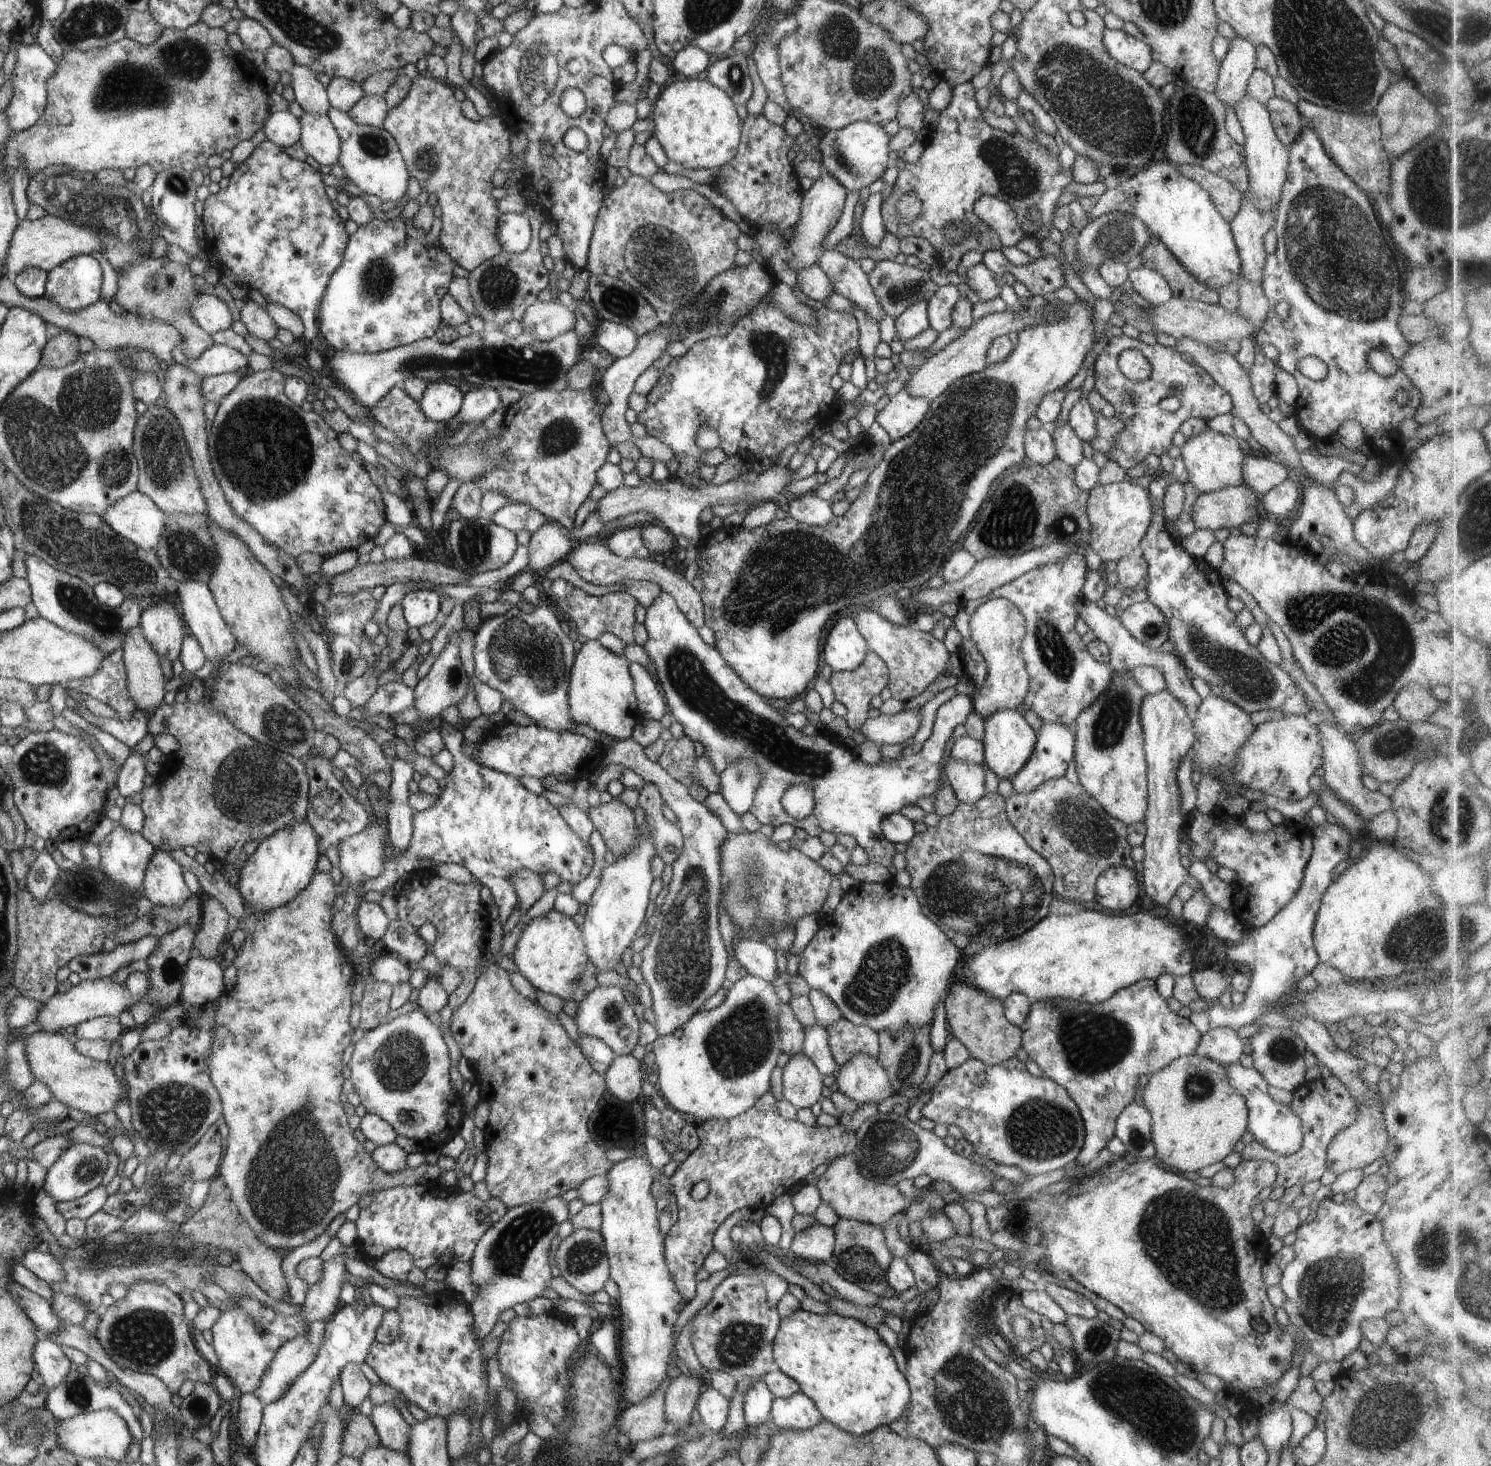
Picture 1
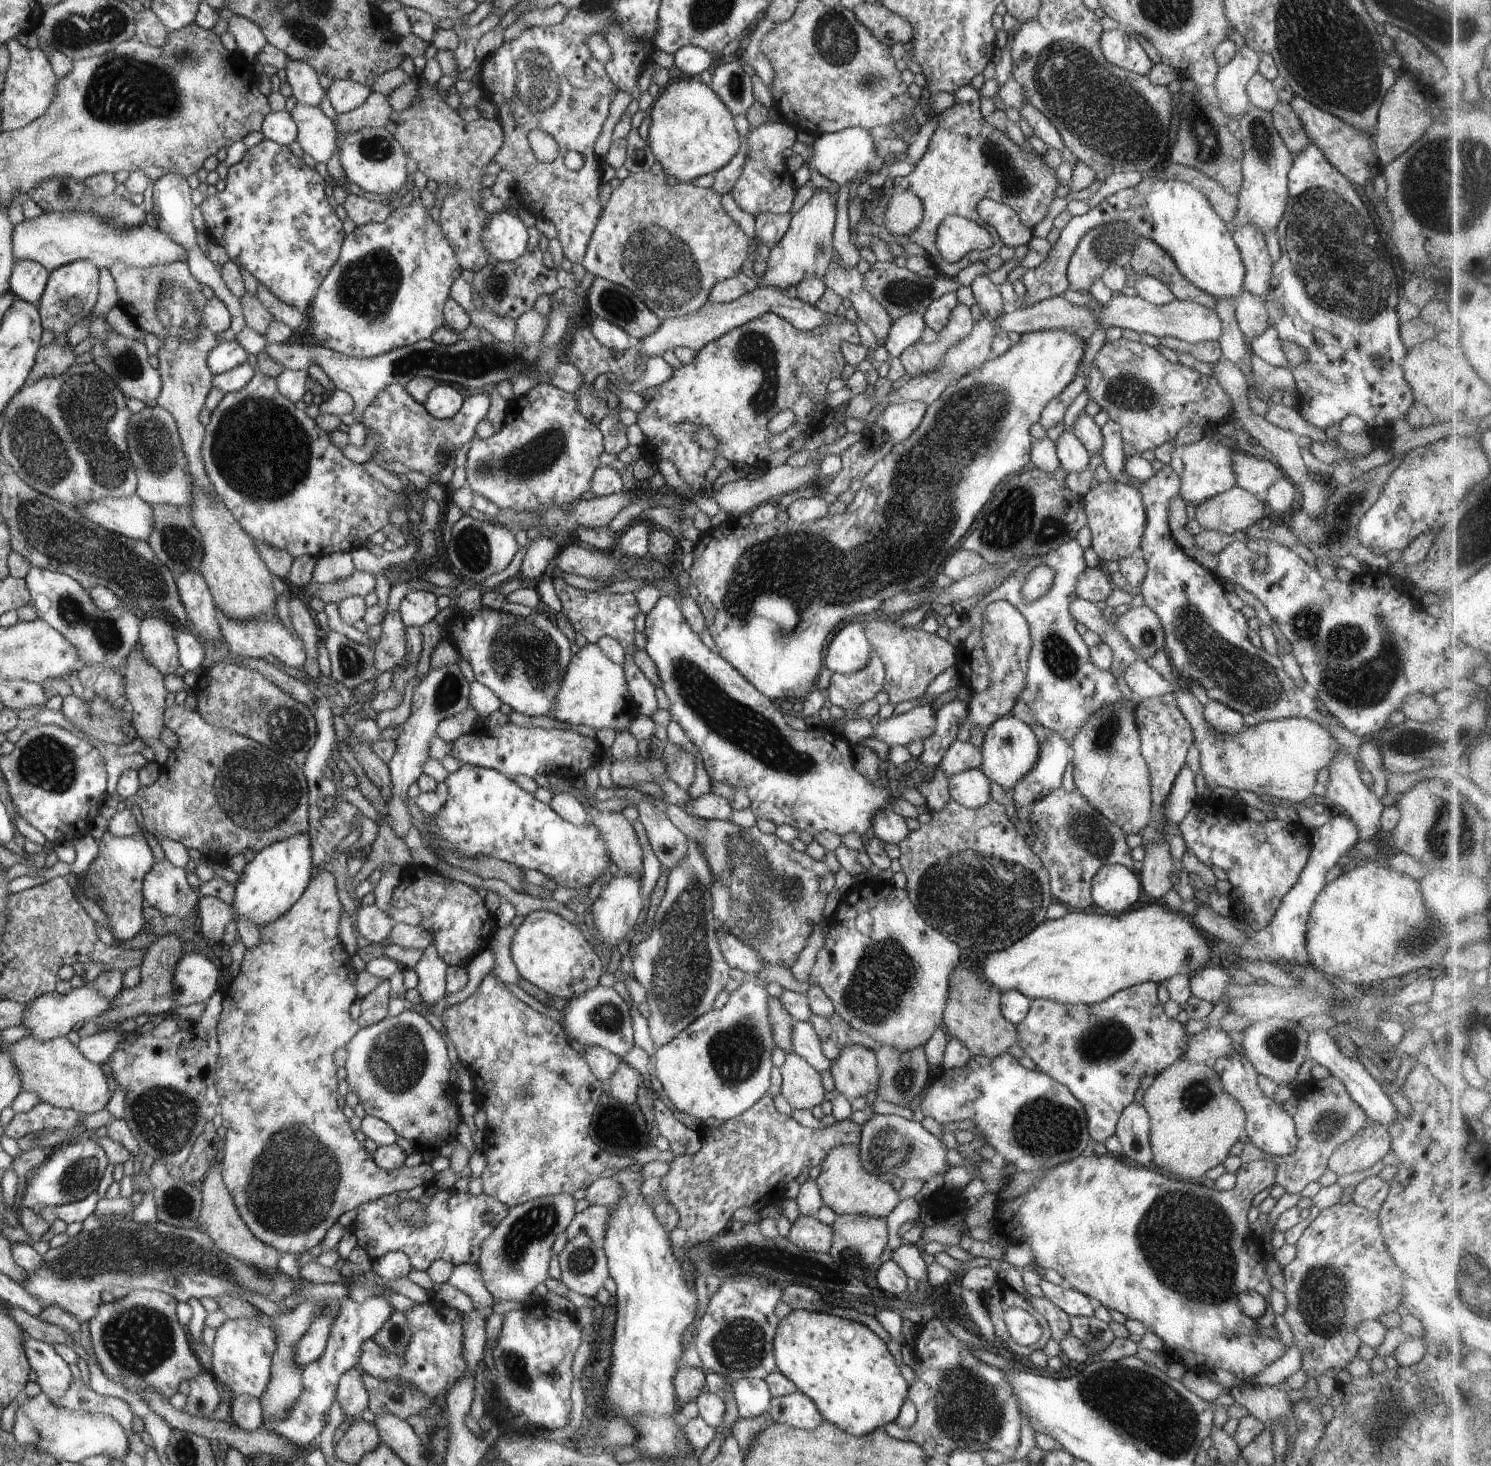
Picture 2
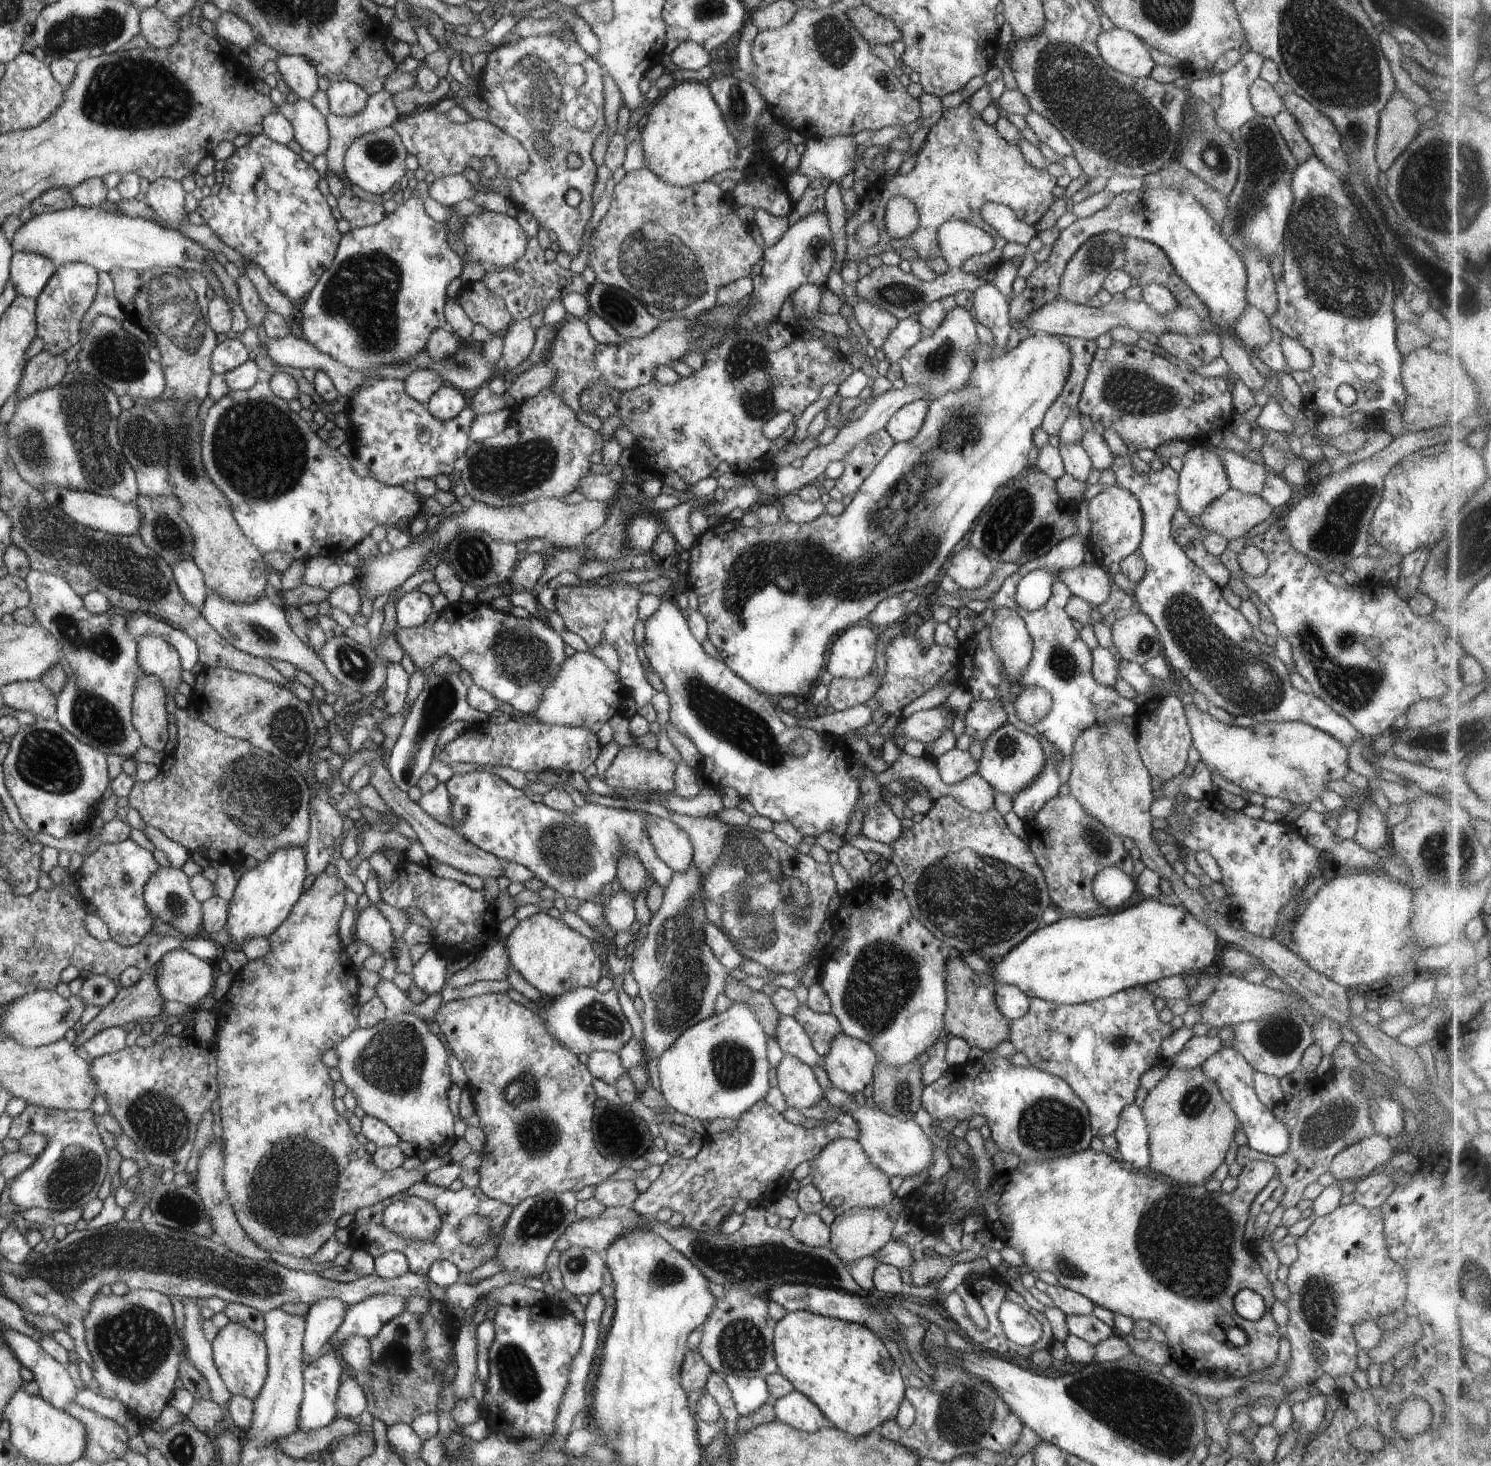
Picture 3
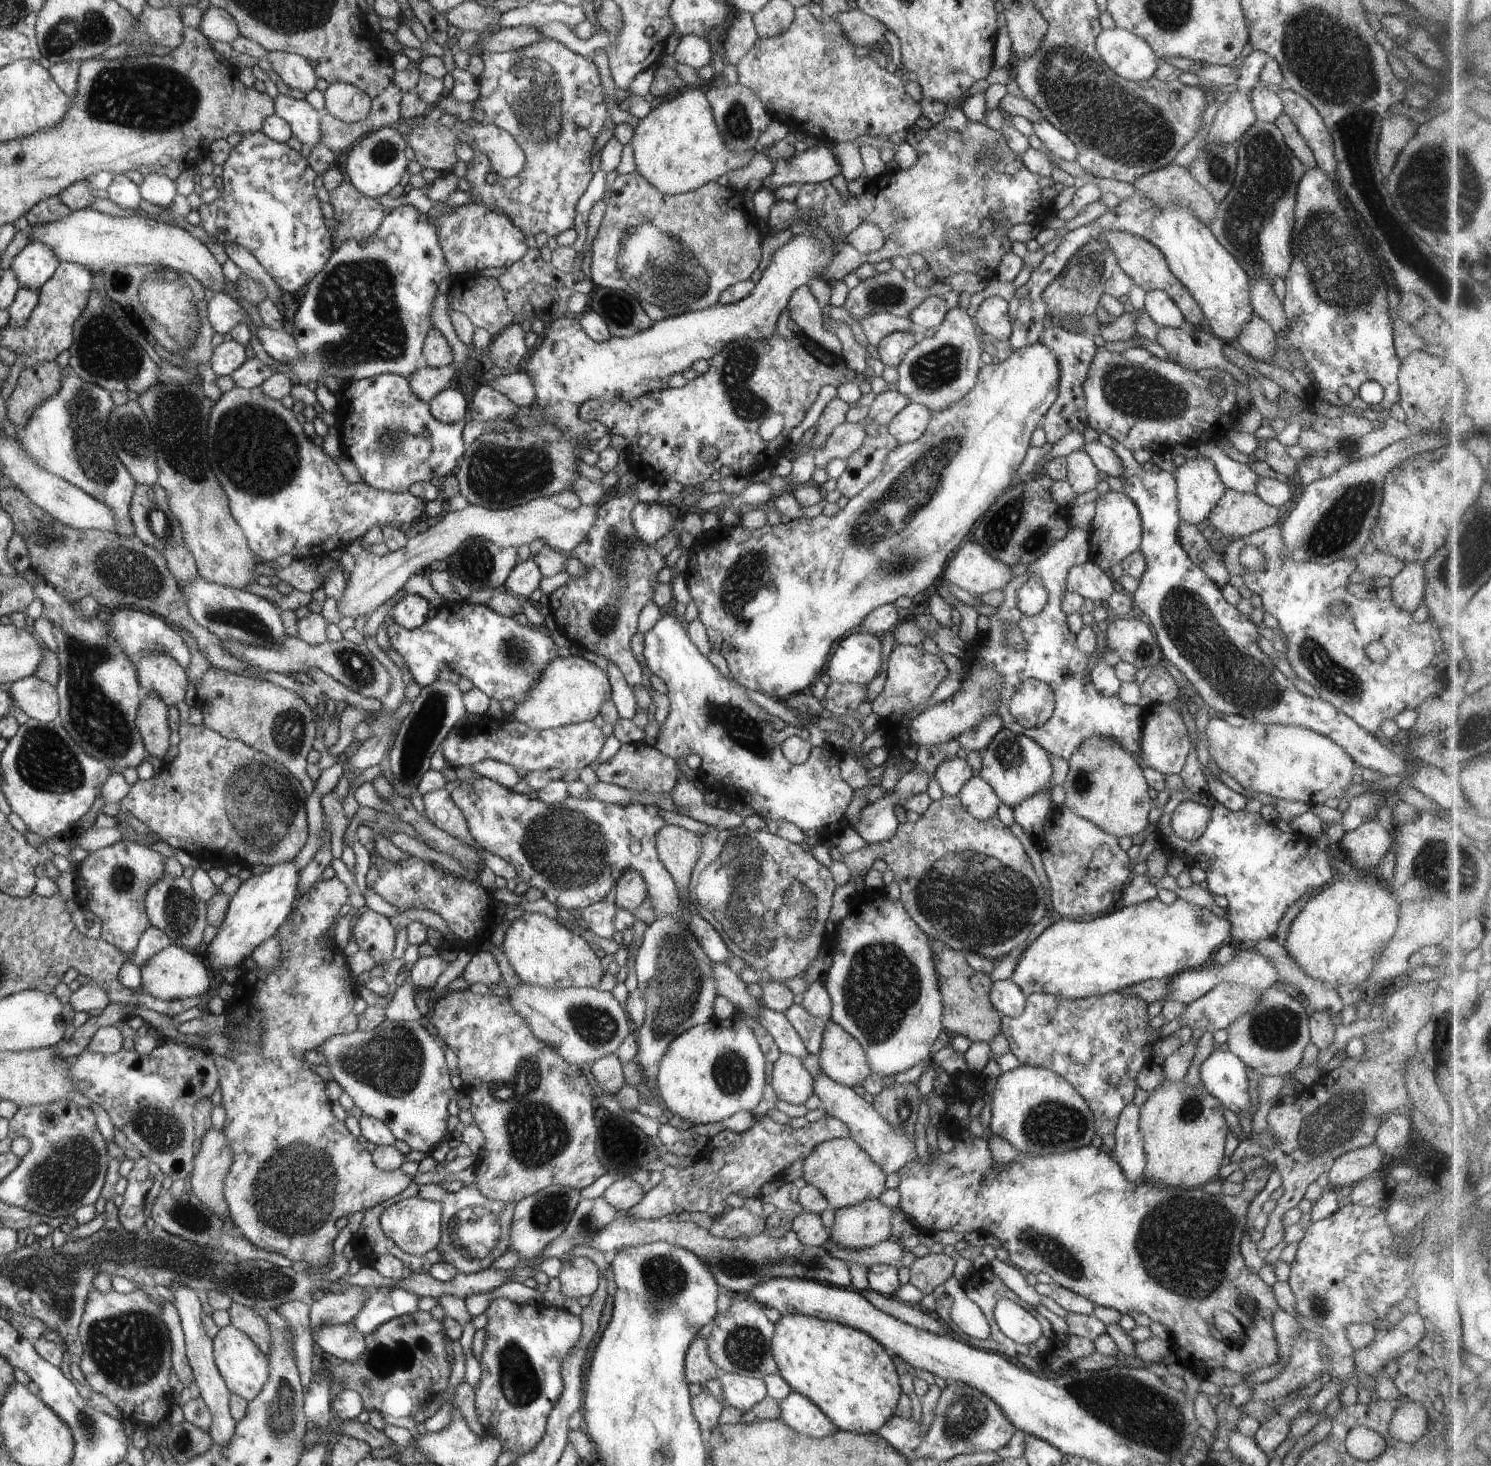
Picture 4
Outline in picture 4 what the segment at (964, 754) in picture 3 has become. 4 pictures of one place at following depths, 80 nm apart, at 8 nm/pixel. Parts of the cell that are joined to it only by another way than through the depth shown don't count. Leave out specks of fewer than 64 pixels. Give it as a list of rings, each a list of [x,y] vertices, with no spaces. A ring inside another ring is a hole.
[[[957,756],[945,760],[936,769],[934,778],[944,795],[958,797],[961,788],[973,777],[972,767]]]

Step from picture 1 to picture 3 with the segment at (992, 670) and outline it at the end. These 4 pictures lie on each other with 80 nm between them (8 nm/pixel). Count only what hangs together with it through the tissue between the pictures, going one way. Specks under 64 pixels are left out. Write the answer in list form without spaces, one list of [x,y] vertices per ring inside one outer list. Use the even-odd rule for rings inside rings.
[[[998,607],[990,632],[993,652],[1002,659],[1010,684],[1016,684],[1033,653],[1033,642],[1025,622],[1015,611]],[[972,701],[965,715],[966,736],[984,746],[990,735],[1007,723],[1006,711],[992,701]]]

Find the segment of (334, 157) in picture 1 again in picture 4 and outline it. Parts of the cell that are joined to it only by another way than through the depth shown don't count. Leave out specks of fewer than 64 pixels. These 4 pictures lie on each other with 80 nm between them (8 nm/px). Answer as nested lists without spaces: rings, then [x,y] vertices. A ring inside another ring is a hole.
[[[279,94],[273,98],[275,114],[291,126],[293,136],[312,148],[322,140],[321,120],[324,113],[318,112],[306,99],[297,100],[290,95]]]

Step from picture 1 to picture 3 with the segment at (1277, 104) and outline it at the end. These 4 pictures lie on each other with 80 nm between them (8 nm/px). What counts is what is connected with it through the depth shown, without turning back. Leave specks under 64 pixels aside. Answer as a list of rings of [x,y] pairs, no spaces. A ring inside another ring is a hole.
[[[1286,109],[1281,110],[1274,118],[1283,139],[1286,141],[1290,152],[1303,163],[1313,156],[1313,148],[1309,140],[1302,134],[1296,119]]]

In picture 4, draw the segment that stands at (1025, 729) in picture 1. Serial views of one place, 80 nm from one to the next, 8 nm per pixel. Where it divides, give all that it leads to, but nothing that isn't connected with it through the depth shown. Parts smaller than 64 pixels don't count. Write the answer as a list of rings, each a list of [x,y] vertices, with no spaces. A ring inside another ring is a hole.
[[[1002,729],[990,741],[988,748],[981,752],[981,767],[979,777],[985,780],[998,796],[1001,804],[1005,804],[1014,810],[1022,801],[1038,794],[1043,789],[1048,789],[1052,784],[1052,765],[1050,756],[1035,740],[1024,735],[1014,734],[1012,731]]]

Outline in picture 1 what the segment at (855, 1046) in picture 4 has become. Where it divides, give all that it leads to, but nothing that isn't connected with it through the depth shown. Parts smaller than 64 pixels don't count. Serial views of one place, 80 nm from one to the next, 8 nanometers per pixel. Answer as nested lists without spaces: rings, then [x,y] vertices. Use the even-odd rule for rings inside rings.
[[[854,1053],[835,1072],[839,1091],[859,1105],[864,1102],[879,1104],[895,1094],[887,1076],[882,1065],[866,1053]]]

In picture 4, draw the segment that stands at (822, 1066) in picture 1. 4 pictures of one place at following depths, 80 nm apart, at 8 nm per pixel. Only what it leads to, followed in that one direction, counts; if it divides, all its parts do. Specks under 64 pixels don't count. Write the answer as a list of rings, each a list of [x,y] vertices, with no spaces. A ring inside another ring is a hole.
[[[762,1007],[759,1023],[768,1030],[768,1034],[774,1038],[782,1053],[796,1055],[800,1060],[809,1055],[799,1034],[794,1030],[784,1013]]]

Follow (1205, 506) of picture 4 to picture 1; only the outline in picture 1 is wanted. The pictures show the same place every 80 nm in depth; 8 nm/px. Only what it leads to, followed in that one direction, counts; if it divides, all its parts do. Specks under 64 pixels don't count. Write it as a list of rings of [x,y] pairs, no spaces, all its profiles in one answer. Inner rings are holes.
[[[1208,426],[1200,435],[1191,436],[1180,448],[1180,456],[1186,465],[1189,481],[1198,494],[1211,493],[1229,486],[1244,485],[1243,460],[1245,455],[1236,439],[1217,433]]]

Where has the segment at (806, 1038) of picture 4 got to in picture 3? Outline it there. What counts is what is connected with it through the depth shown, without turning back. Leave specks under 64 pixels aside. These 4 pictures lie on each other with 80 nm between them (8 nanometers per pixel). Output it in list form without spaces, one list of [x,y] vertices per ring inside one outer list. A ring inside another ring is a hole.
[[[802,1004],[793,1014],[794,1020],[802,1026],[803,1030],[810,1037],[814,1050],[823,1057],[831,1045],[833,1036],[843,1033],[837,1018],[828,1013],[815,1013],[806,1004]]]

